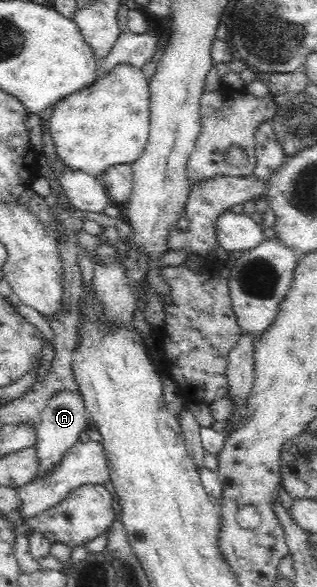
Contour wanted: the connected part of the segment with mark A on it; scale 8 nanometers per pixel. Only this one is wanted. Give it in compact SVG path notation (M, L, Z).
M70 391L56 393L42 410L40 423L35 428L38 464L36 476L47 476L48 472L58 469L58 465L64 459L68 449L71 449L79 441L80 433L86 431L90 426L90 418L79 393L71 393Z

